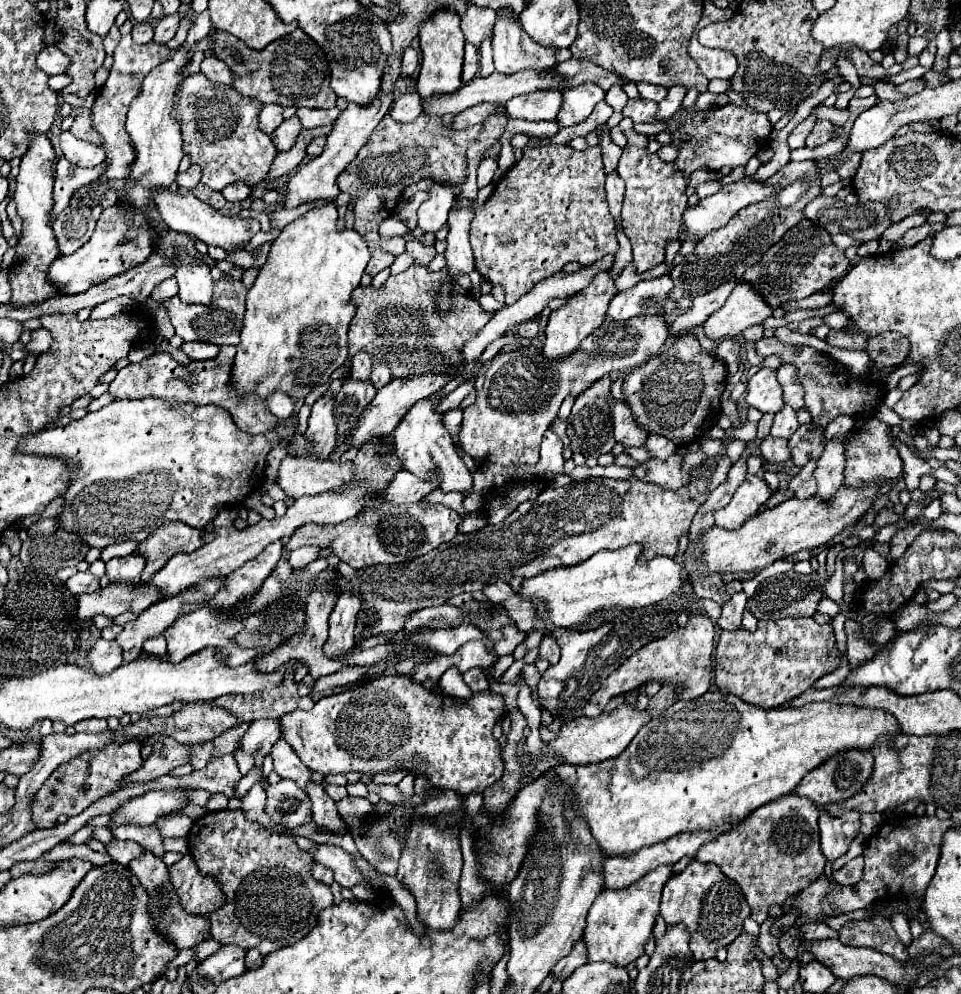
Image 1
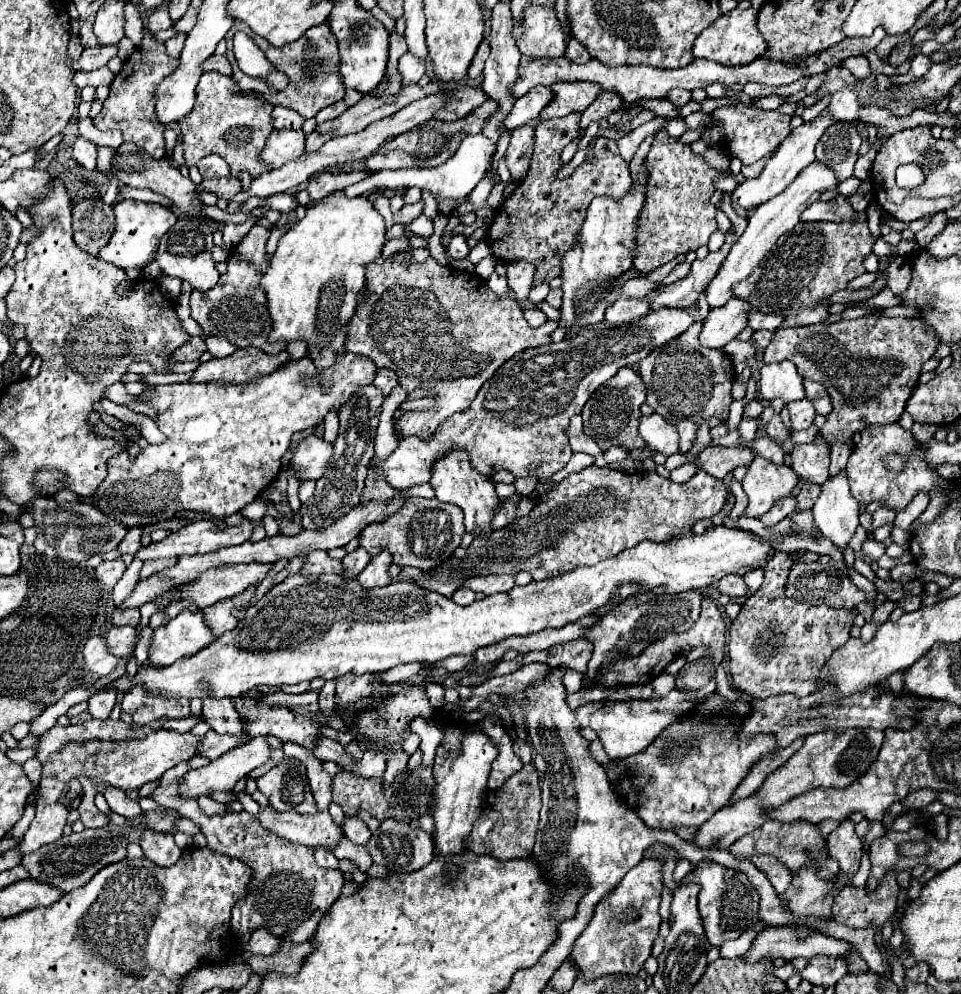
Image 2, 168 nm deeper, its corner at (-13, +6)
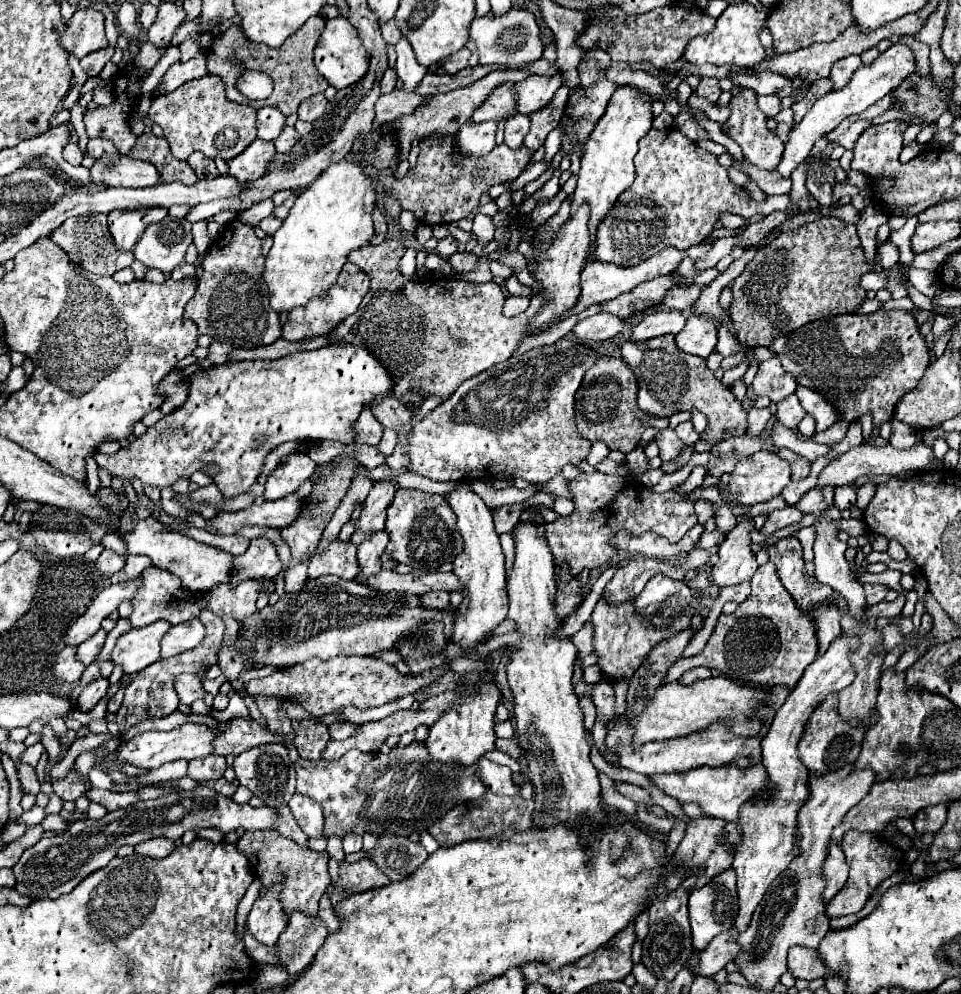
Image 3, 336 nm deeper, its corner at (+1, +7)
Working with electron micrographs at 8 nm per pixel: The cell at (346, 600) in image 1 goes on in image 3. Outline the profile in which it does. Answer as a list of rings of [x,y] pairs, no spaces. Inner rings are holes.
[[[385,530],[381,532],[373,532],[373,536],[367,536],[367,540],[363,540],[357,548],[357,560],[361,566],[361,574],[359,576],[371,576],[381,572],[381,564],[379,564],[379,556],[385,550],[389,542],[389,534]]]

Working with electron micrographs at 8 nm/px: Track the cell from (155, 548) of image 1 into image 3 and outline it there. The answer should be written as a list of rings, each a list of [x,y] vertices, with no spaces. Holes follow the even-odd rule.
[[[127,556],[127,564],[121,572],[113,574],[111,576],[111,582],[113,584],[119,584],[119,582],[129,582],[129,580],[135,580],[147,566],[151,566],[151,560],[145,558],[145,556]]]

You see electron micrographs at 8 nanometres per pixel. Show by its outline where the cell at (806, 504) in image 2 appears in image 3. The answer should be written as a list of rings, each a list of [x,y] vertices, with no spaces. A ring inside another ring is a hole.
[[[787,506],[783,510],[775,510],[775,512],[769,514],[769,518],[765,520],[765,524],[763,524],[763,528],[759,532],[763,532],[763,534],[769,536],[769,534],[773,534],[779,528],[785,528],[785,526],[789,526],[793,522],[799,522],[801,516],[803,514],[795,506]]]

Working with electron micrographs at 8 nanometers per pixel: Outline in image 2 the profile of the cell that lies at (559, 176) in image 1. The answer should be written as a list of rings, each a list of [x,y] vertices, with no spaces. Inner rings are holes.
[[[571,113],[569,117],[549,119],[537,127],[531,167],[517,189],[499,205],[485,235],[495,259],[505,263],[529,261],[535,265],[533,285],[543,285],[559,277],[561,259],[579,241],[579,229],[583,227],[583,217],[591,199],[601,195],[619,199],[633,183],[629,165],[619,155],[615,139],[607,137],[595,143],[593,161],[581,163],[567,179],[557,177],[557,171],[565,167],[561,151],[578,135],[580,118],[581,113]]]

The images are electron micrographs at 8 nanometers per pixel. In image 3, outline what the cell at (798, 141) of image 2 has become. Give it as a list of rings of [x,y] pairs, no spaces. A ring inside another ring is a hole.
[[[893,44],[887,52],[879,54],[879,58],[871,64],[871,66],[861,66],[851,82],[841,88],[841,90],[833,90],[827,96],[819,98],[819,104],[813,104],[813,108],[803,116],[801,124],[795,126],[789,134],[789,142],[785,144],[785,154],[783,160],[779,164],[779,174],[789,178],[789,174],[797,168],[799,162],[803,162],[809,154],[809,148],[813,148],[815,140],[823,138],[825,134],[829,134],[833,128],[837,128],[841,124],[843,118],[851,116],[851,114],[859,114],[863,110],[867,110],[871,104],[875,104],[877,100],[881,100],[883,96],[887,96],[889,92],[893,92],[907,76],[917,72],[917,64],[915,64],[915,54],[907,44]]]

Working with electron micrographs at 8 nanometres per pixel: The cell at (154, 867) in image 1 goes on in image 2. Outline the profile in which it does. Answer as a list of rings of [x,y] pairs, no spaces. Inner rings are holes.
[[[151,829],[143,831],[143,841],[139,843],[145,857],[159,867],[171,867],[179,861],[181,849],[175,845],[171,833],[155,833]]]

